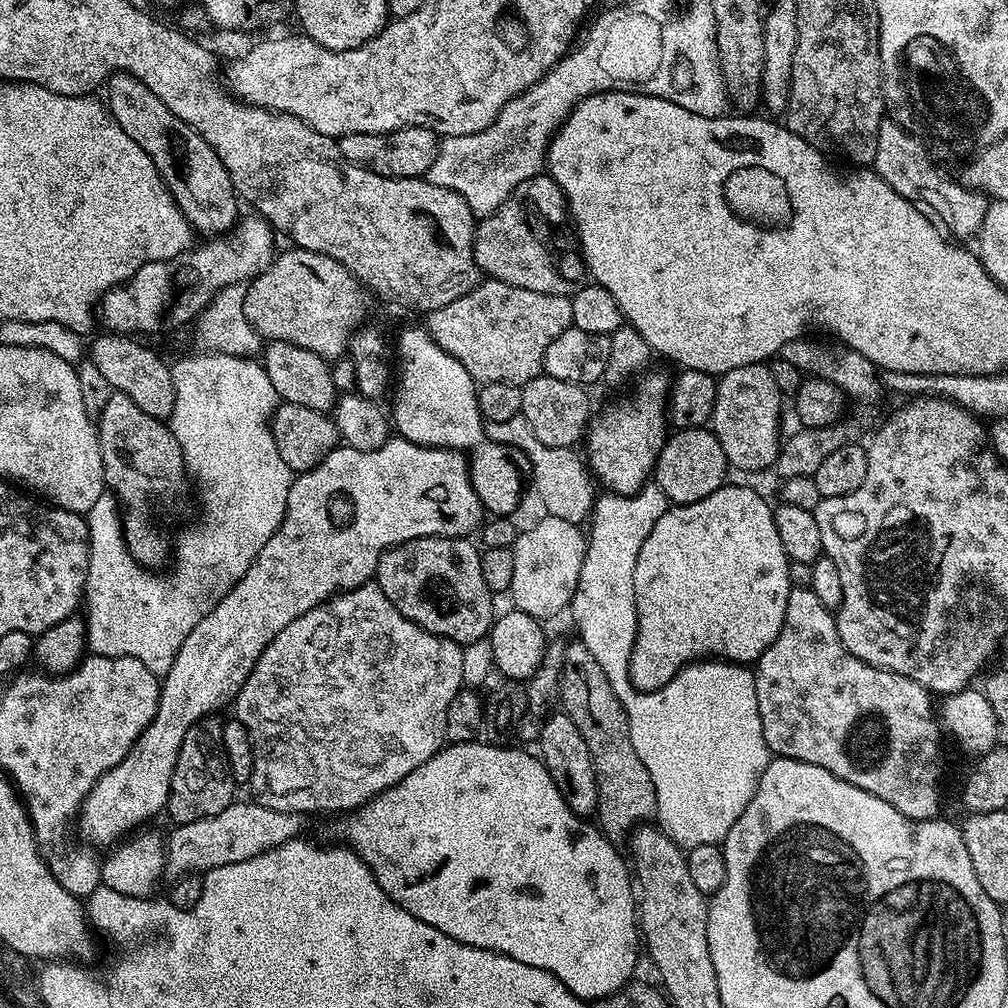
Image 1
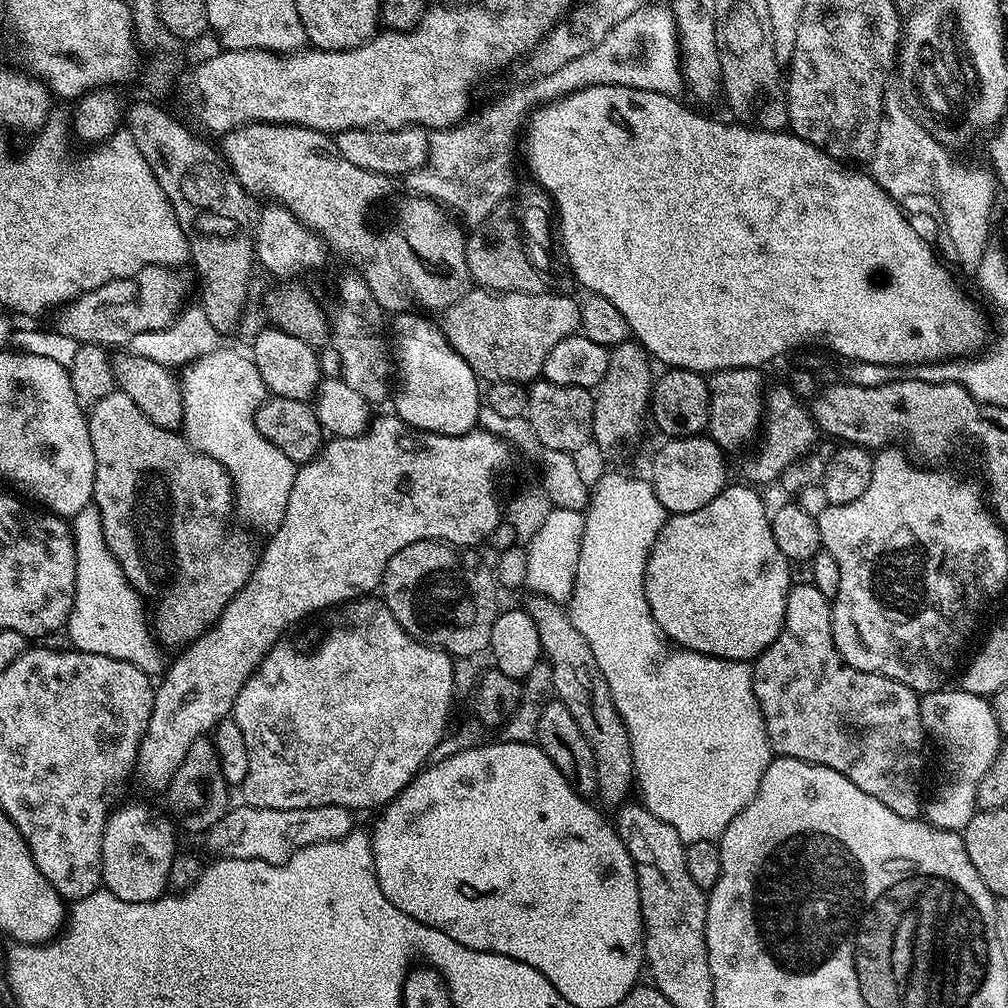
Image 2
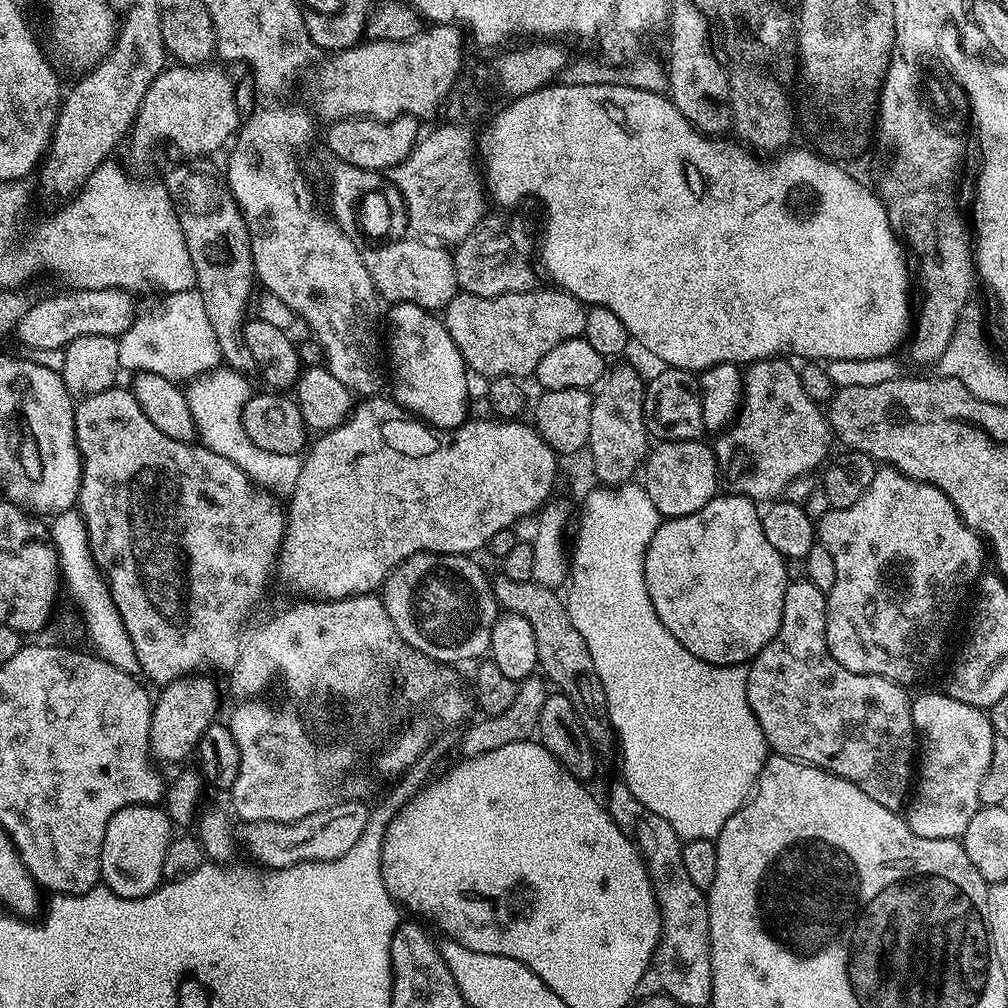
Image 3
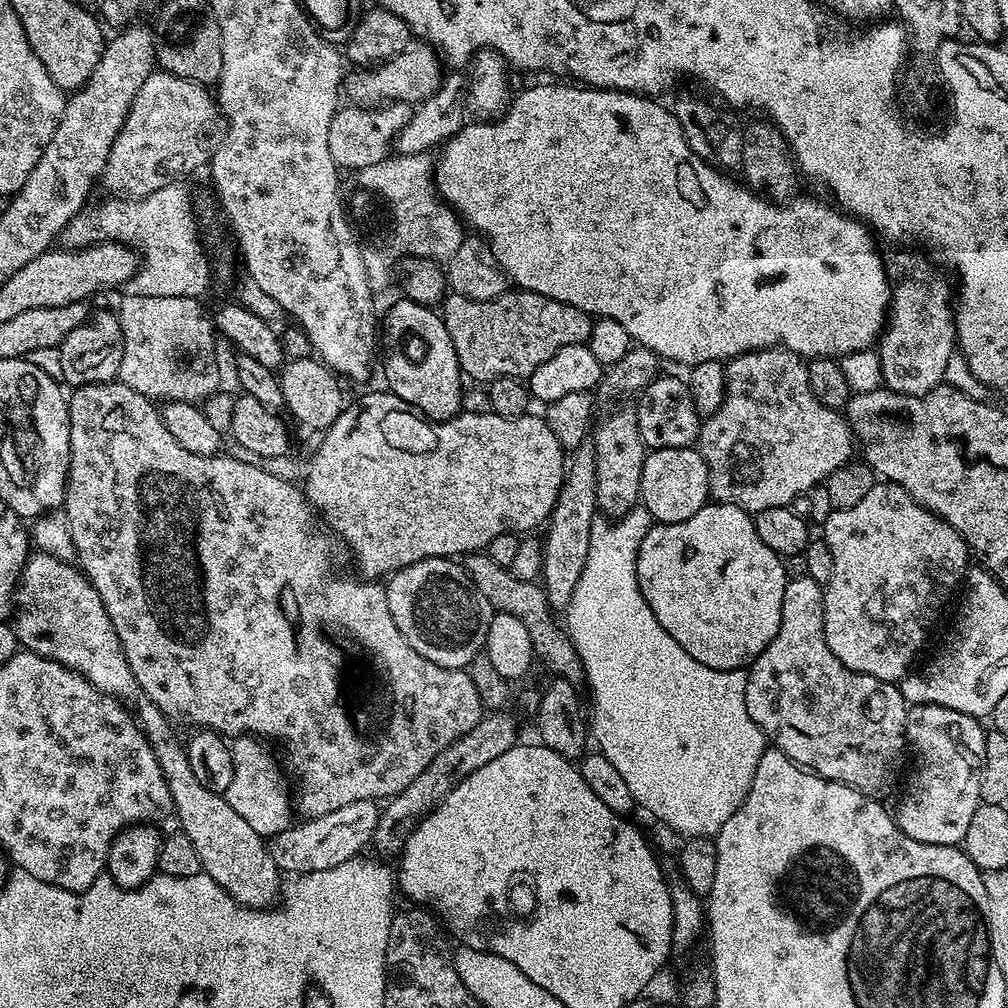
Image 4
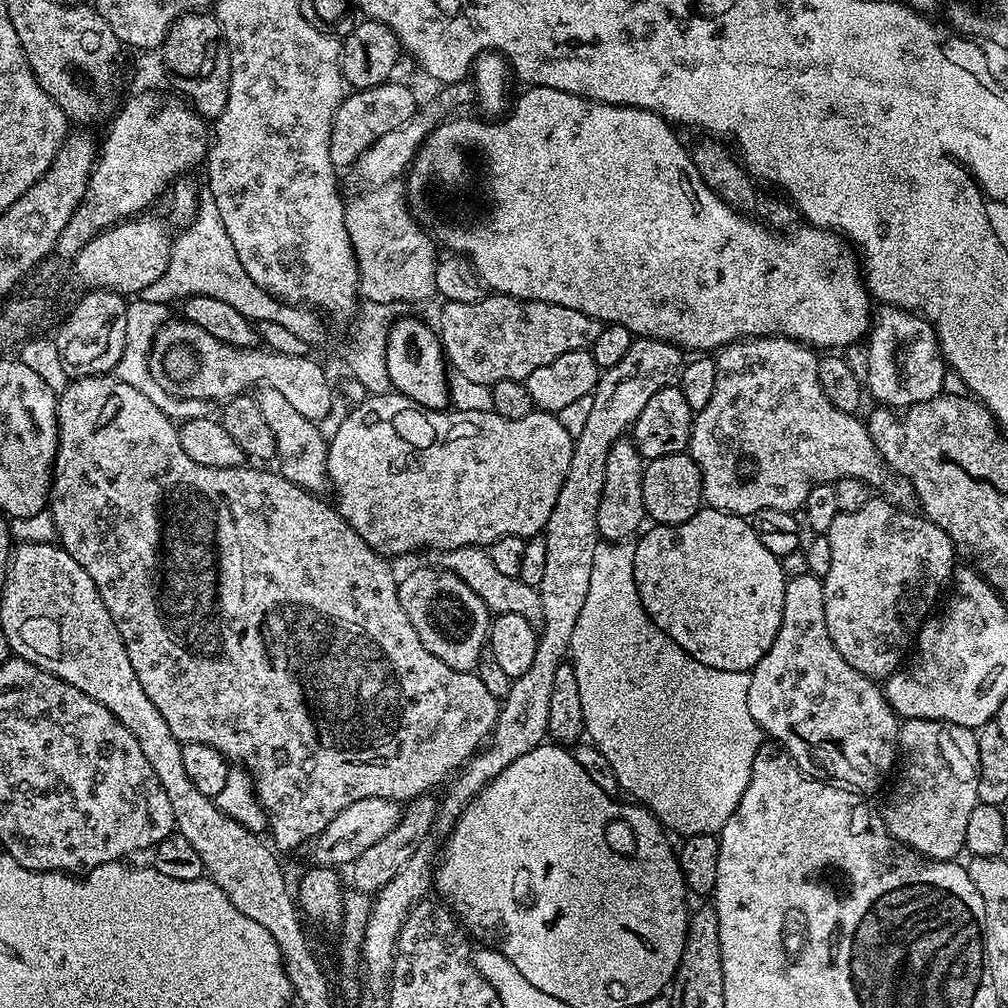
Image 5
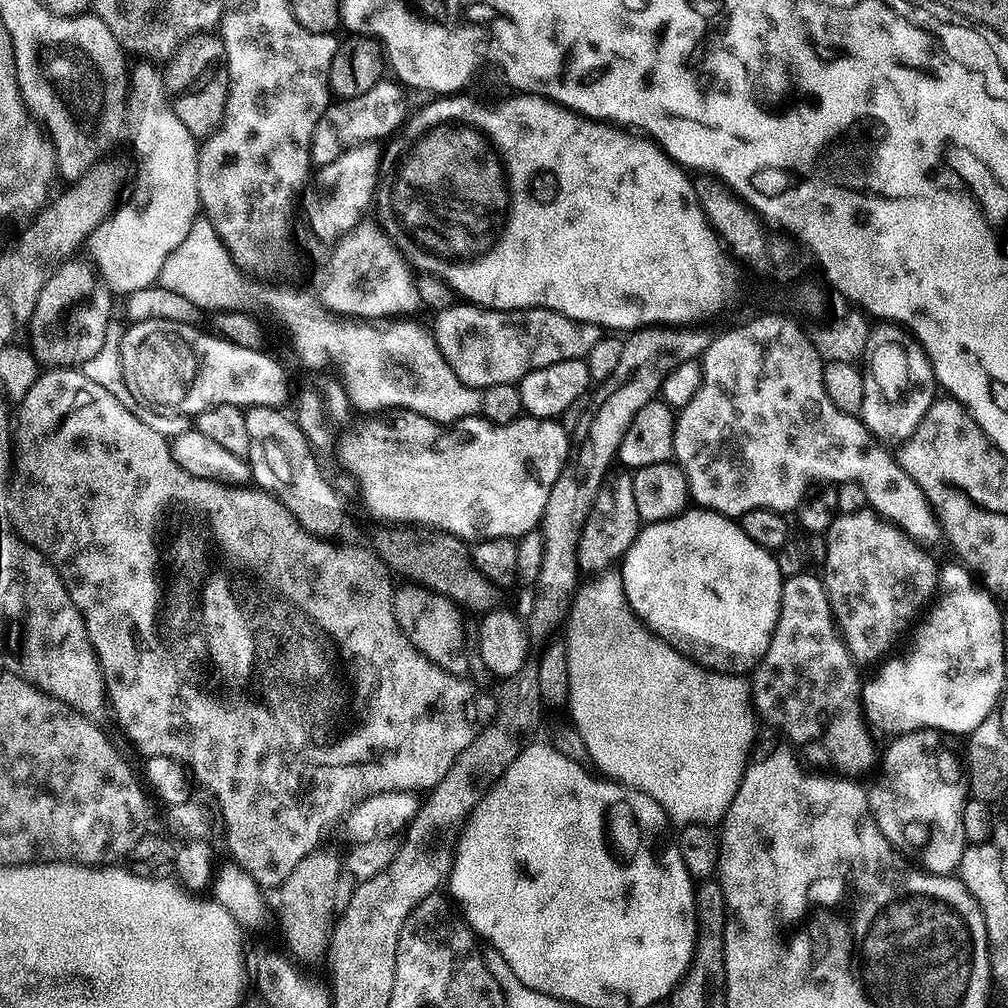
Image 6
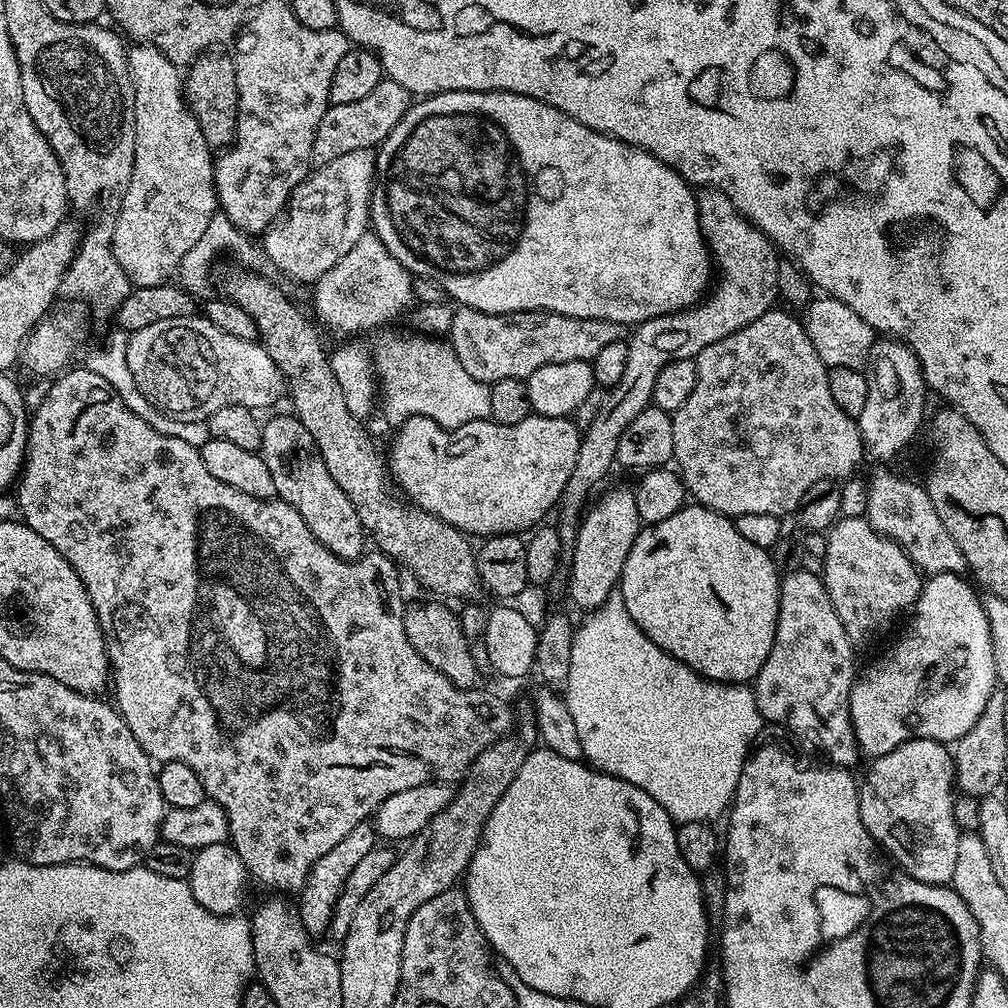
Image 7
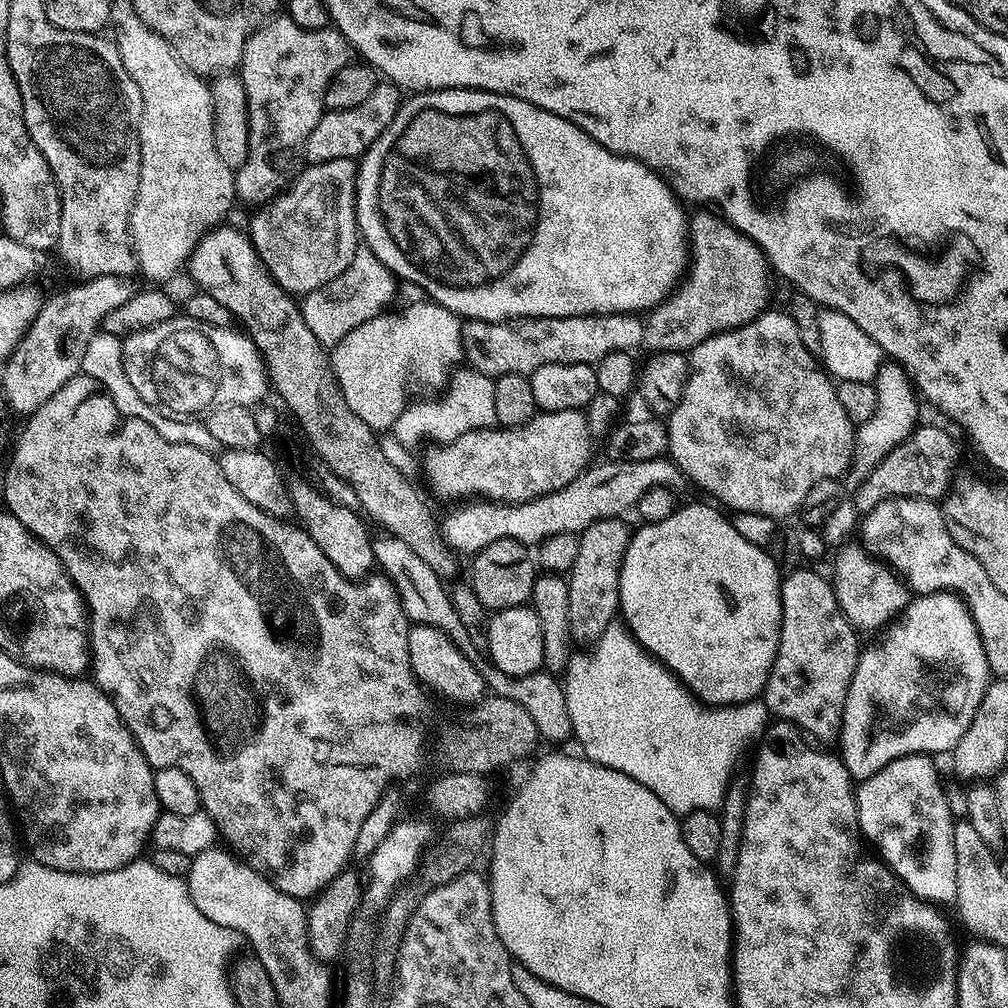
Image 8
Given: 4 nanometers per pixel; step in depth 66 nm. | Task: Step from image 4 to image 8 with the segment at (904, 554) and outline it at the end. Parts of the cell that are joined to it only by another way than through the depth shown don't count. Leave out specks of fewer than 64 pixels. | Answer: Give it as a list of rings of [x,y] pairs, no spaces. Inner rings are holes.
[[[845,543],[836,556],[830,579],[836,590],[838,606],[852,627],[861,633],[883,629],[904,611],[910,599],[910,589],[903,579],[883,560],[859,543]]]

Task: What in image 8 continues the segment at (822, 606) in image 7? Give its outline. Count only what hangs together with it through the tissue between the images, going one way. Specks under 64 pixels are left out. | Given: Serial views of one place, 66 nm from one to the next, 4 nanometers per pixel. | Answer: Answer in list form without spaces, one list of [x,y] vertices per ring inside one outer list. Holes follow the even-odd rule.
[[[801,566],[794,572],[789,572],[780,581],[780,597],[782,598],[782,630],[780,631],[780,641],[778,642],[778,654],[774,658],[774,666],[768,675],[768,681],[762,693],[764,705],[768,707],[769,713],[773,717],[776,716],[777,721],[787,722],[789,725],[795,726],[801,733],[809,732],[816,740],[821,740],[821,745],[828,746],[828,743],[835,741],[840,735],[840,727],[842,726],[842,714],[846,706],[846,694],[850,690],[850,682],[856,673],[856,664],[860,660],[860,653],[862,651],[862,644],[856,641],[858,637],[857,629],[852,627],[842,614],[842,610],[838,606],[838,598],[836,597],[836,590],[832,586],[831,579],[827,575],[819,576],[816,572],[811,572],[808,566]]]

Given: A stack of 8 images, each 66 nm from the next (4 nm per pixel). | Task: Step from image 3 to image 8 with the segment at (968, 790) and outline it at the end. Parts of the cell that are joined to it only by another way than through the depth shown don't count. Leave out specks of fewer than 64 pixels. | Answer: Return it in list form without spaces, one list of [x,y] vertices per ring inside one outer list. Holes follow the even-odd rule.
[[[931,755],[903,756],[878,770],[878,774],[865,776],[855,789],[856,817],[863,839],[877,848],[879,859],[891,868],[901,882],[918,898],[929,902],[955,901],[956,859],[954,858],[954,830],[956,824],[947,805],[945,785],[940,782],[940,772]]]

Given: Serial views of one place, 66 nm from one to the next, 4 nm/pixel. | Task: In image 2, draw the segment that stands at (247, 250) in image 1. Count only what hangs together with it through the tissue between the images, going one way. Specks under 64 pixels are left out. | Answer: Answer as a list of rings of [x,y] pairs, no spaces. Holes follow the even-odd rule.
[[[151,264],[133,276],[118,278],[84,292],[57,311],[55,331],[79,344],[100,344],[107,348],[129,345],[137,334],[165,329],[181,313],[188,299],[188,276],[163,264]]]

